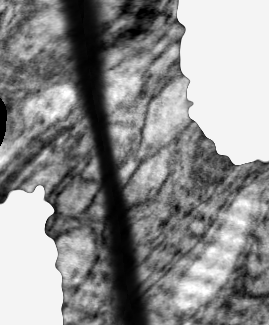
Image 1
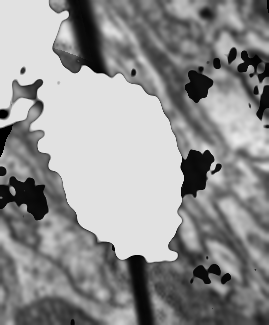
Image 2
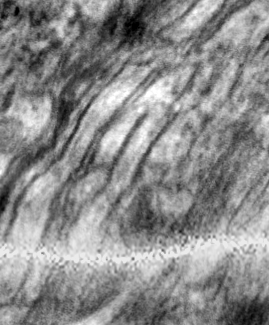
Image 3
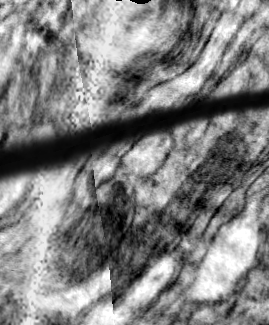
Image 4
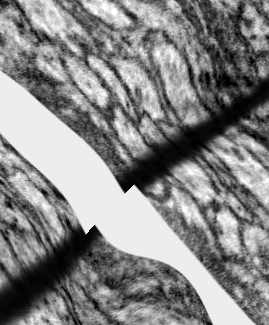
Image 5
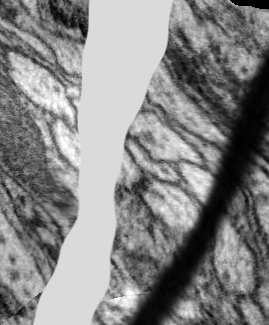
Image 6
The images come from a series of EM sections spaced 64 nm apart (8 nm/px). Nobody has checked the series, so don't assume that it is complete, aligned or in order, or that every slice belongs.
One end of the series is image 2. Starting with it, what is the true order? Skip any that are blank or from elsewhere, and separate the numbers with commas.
2, 5, 3, 4, 6, 1

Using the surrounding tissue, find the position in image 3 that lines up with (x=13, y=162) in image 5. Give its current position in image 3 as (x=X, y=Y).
(x=260, y=134)

